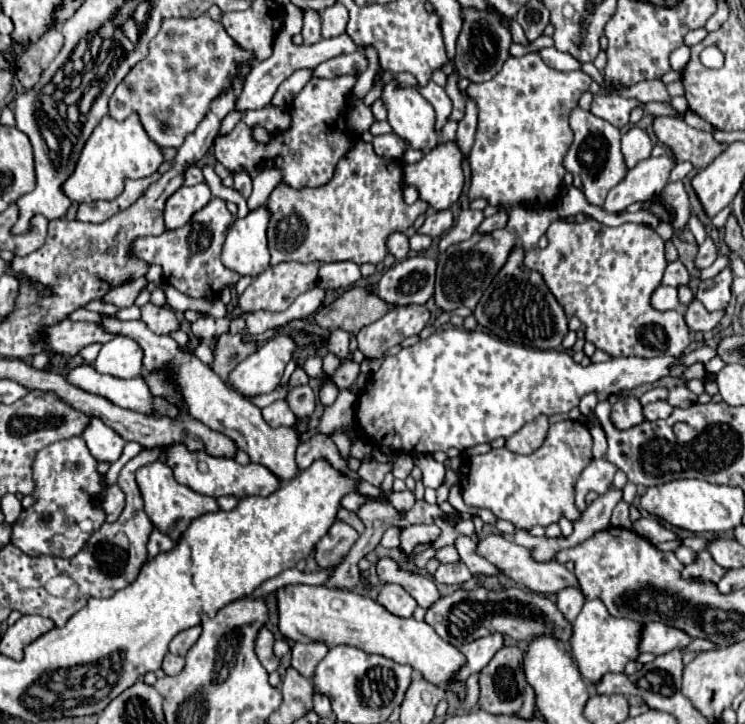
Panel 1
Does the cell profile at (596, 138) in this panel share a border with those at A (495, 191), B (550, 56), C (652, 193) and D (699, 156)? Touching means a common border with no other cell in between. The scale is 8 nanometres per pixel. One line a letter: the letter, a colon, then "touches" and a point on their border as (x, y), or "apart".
A: touches (572, 139)
B: apart
C: touches (614, 186)
D: apart

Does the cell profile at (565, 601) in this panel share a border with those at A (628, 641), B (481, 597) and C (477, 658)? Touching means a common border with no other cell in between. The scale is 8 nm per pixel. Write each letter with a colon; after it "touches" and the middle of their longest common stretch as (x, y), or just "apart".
A: touches (579, 612)
B: touches (562, 613)
C: apart

